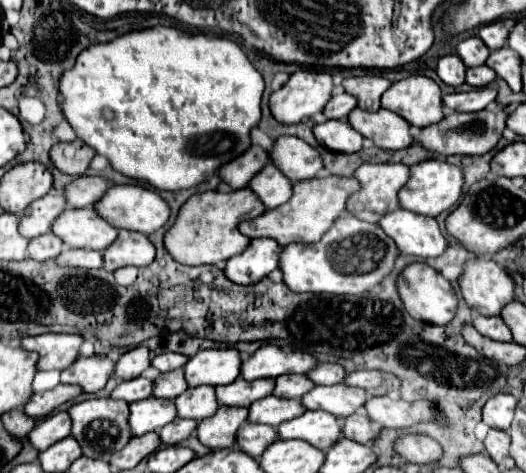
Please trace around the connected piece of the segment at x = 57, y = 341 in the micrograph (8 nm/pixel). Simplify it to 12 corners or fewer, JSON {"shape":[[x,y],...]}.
{"shape":[[80,335],[22,337],[40,355],[38,371],[66,369],[78,357]]}

